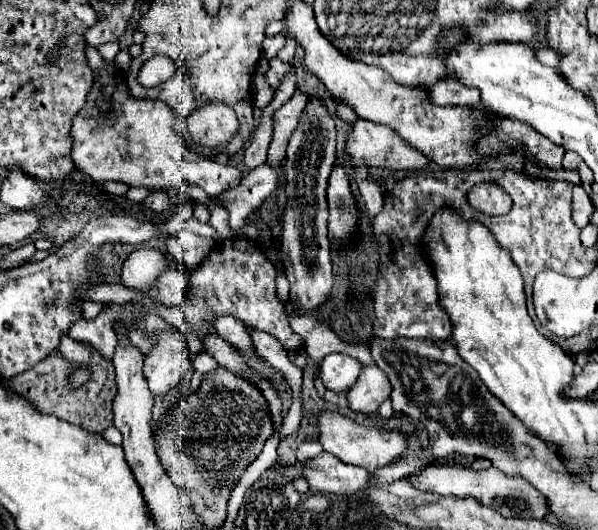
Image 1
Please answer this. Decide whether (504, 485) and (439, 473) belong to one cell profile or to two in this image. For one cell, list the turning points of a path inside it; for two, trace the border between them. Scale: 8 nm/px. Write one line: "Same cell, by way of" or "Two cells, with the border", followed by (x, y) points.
Same cell, by way of (471, 479)

